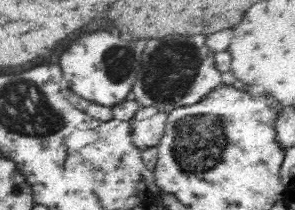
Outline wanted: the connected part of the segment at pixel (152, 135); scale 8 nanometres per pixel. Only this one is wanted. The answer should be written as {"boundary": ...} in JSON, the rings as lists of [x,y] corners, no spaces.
{"boundary":[[[141,107],[129,121],[134,145],[141,150],[156,147],[164,135],[167,115],[150,107]]]}

